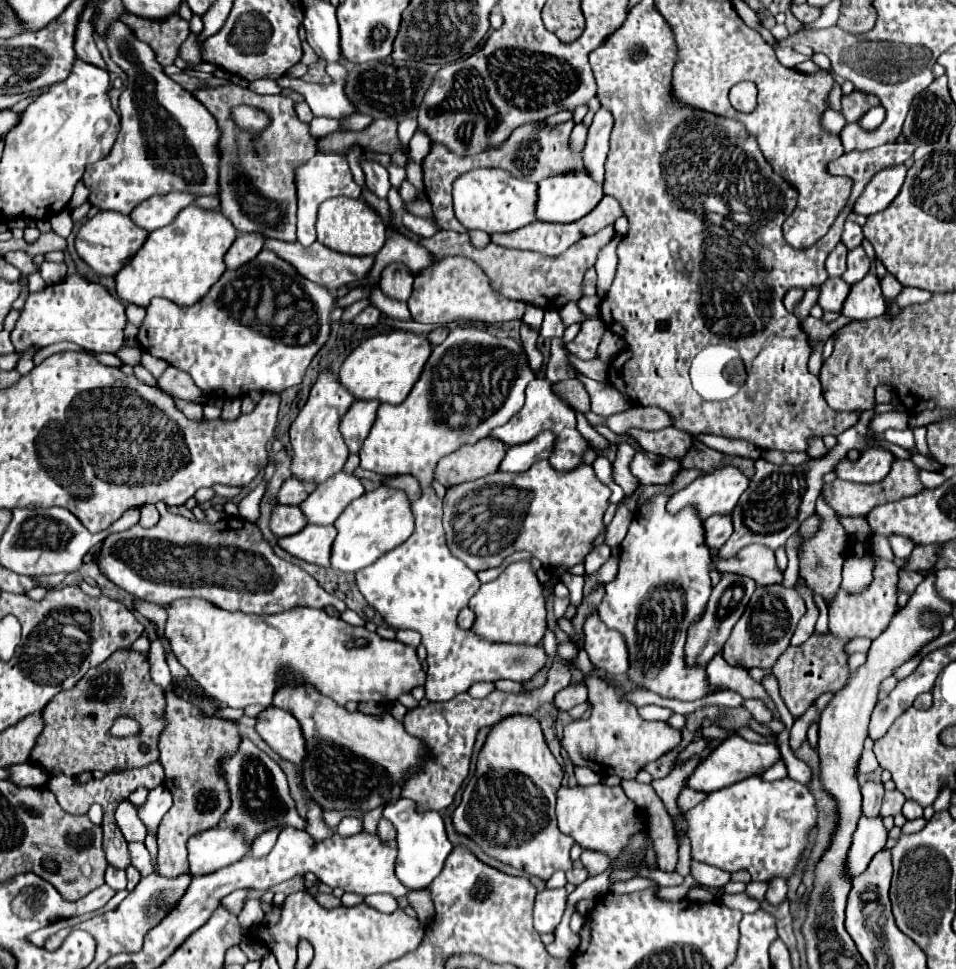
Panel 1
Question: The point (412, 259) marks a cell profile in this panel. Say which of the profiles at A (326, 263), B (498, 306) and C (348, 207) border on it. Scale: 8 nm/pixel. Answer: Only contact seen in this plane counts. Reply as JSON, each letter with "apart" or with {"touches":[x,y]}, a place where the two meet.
{"A":{"touches":[370,270]},"B":{"touches":[424,268]},"C":{"touches":[383,243]}}

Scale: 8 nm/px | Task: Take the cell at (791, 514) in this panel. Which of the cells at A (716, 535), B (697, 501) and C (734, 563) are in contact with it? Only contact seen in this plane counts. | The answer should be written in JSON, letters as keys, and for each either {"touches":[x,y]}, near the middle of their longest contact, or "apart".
{"A":{"touches":[731,533]},"B":{"touches":[740,496]},"C":{"touches":[743,547]}}

